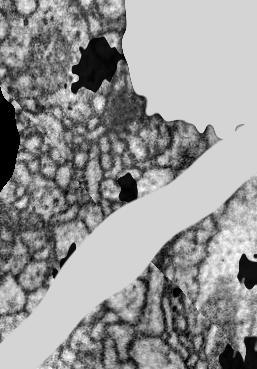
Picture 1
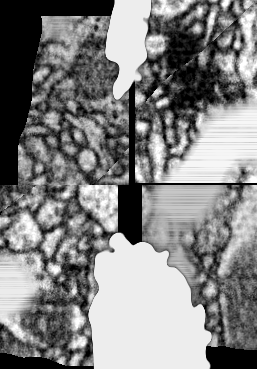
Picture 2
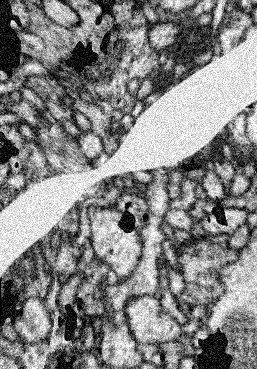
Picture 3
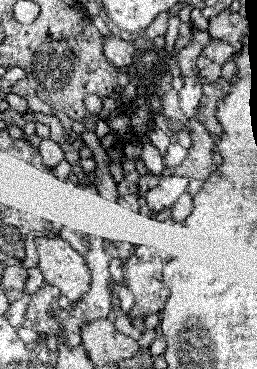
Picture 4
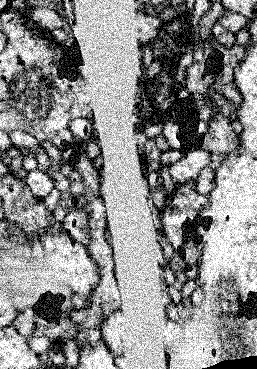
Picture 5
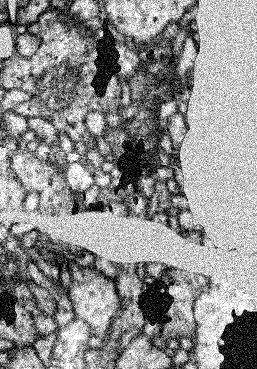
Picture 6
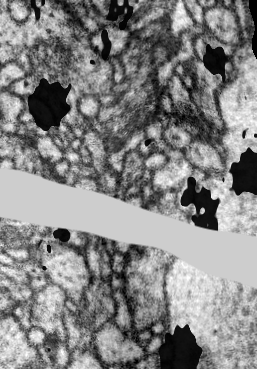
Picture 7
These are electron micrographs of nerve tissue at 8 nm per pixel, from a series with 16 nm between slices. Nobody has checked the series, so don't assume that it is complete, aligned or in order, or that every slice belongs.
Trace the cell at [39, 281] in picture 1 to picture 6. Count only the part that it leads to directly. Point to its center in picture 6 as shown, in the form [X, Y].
[46, 301]

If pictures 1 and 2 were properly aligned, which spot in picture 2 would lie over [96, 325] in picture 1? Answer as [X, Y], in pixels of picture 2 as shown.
[82, 238]

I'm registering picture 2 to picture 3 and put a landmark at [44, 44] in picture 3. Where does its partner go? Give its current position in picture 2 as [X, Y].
[65, 48]

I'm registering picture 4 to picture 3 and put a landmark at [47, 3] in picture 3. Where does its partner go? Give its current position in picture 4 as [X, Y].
[17, 9]

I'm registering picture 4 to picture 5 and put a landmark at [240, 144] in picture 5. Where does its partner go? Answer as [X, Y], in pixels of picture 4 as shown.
[221, 173]

